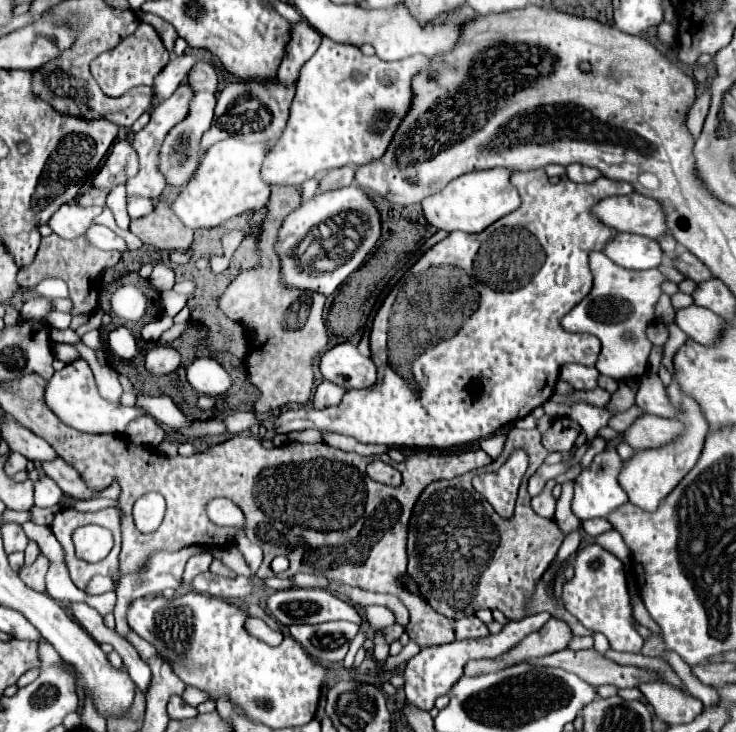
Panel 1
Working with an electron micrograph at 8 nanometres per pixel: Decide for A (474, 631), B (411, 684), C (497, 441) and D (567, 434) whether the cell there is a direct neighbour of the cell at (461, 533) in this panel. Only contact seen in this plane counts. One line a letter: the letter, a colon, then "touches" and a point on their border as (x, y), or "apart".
A: touches (464, 617)
B: touches (519, 619)
C: touches (503, 448)
D: touches (543, 444)

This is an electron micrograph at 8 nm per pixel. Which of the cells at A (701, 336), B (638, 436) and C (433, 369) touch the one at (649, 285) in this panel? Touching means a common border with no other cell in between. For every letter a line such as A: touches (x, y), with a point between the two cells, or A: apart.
A: apart
B: apart
C: touches (579, 302)

